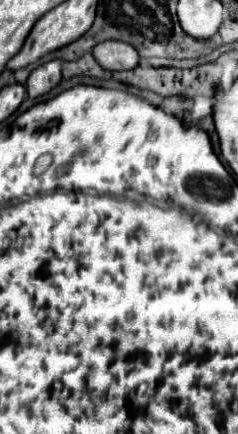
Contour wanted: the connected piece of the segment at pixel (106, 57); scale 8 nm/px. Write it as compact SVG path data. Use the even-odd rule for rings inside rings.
M109 40L109 42L101 42L95 46L93 50L95 60L99 62L101 68L105 70L131 70L139 64L139 54L135 48L131 48L131 44L127 42L117 42L117 40Z

